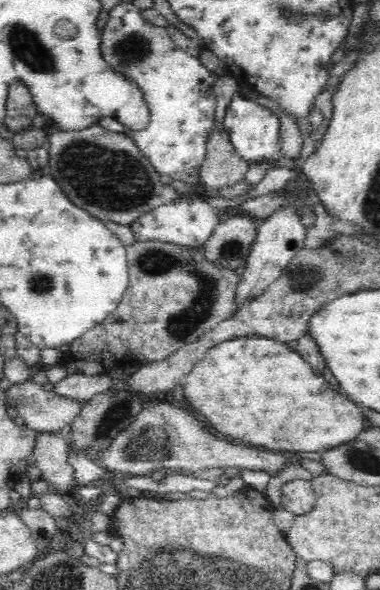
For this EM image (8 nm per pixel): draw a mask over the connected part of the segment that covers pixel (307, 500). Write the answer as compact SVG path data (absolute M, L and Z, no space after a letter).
M293 479L281 488L280 506L295 513L295 516L305 515L313 510L316 503L312 481Z

